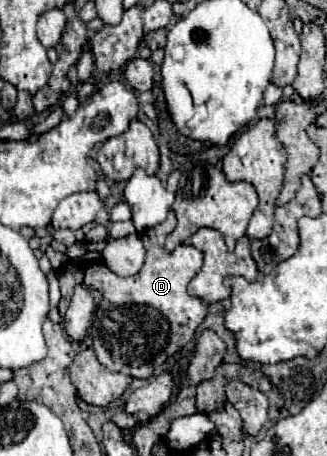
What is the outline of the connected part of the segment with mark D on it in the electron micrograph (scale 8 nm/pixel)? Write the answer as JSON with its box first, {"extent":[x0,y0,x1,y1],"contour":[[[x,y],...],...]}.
{"extent":[84,211,208,379],"contour":[[[170,211],[166,221],[142,231],[140,239],[144,241],[146,247],[146,261],[144,267],[132,275],[132,277],[118,277],[116,273],[112,273],[102,261],[94,261],[92,265],[86,267],[86,277],[84,277],[84,285],[94,287],[98,291],[102,291],[102,301],[96,309],[96,317],[94,323],[90,327],[90,337],[94,339],[94,351],[96,357],[102,365],[106,365],[110,371],[118,371],[124,373],[128,377],[136,377],[136,379],[148,379],[156,367],[160,367],[168,357],[176,355],[196,333],[196,327],[206,319],[208,309],[202,303],[202,299],[188,295],[186,287],[192,281],[192,277],[200,271],[202,267],[202,253],[194,247],[186,247],[180,245],[174,251],[166,251],[164,249],[164,241],[166,235],[176,227],[176,217]]]}

